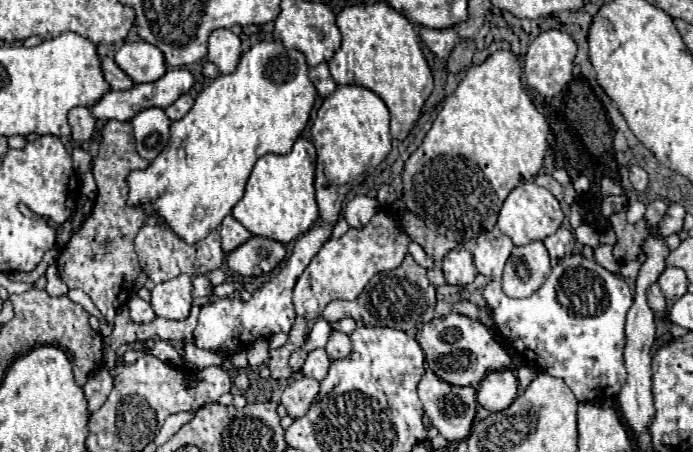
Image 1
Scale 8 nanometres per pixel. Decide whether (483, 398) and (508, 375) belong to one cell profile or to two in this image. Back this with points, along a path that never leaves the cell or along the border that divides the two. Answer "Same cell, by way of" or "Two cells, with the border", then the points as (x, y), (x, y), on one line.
Same cell, by way of (505, 388)

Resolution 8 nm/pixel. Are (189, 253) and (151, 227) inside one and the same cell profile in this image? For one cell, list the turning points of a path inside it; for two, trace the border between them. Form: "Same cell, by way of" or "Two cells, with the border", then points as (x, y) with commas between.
Same cell, by way of (171, 238)

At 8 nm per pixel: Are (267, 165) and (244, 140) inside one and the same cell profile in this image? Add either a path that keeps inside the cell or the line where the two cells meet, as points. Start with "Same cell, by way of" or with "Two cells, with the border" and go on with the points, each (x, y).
Two cells, with the border (219, 229), (224, 218), (231, 215), (232, 208), (244, 197), (245, 187), (254, 164), (266, 154), (288, 154), (294, 147), (296, 140), (304, 136)

